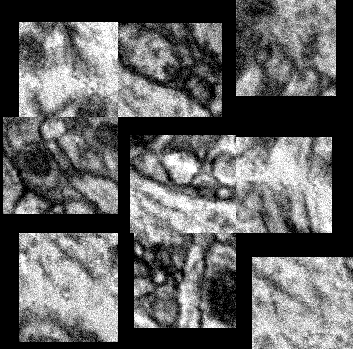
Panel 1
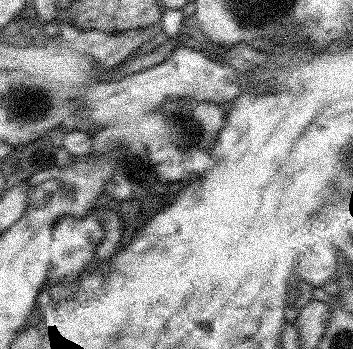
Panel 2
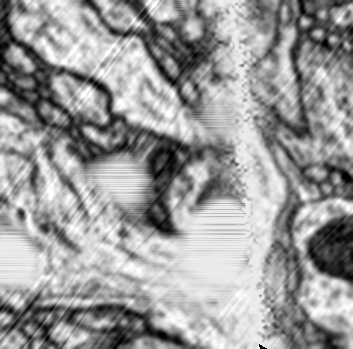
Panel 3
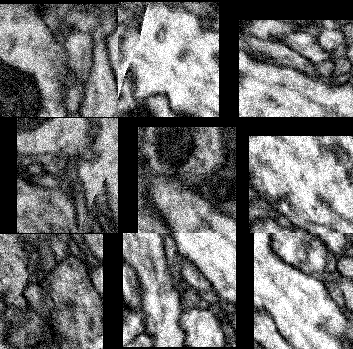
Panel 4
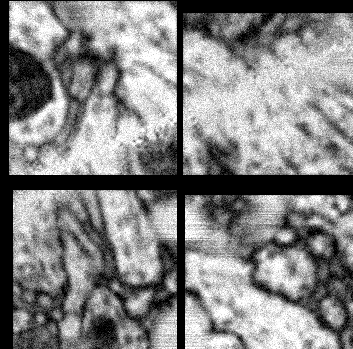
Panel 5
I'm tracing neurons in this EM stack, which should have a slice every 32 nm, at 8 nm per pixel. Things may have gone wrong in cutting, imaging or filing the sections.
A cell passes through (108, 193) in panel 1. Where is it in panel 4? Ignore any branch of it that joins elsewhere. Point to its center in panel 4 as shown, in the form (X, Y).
(260, 326)

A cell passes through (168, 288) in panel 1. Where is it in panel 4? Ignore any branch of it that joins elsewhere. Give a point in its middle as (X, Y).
(22, 330)

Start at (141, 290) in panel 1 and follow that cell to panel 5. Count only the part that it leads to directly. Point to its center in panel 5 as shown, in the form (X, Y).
(17, 321)

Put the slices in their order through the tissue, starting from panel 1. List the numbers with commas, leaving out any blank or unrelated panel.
1, 2, 5, 3, 4

